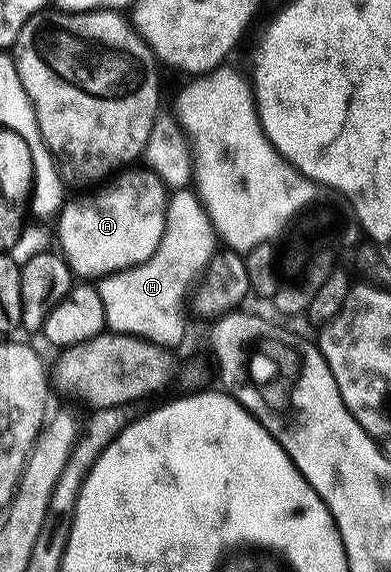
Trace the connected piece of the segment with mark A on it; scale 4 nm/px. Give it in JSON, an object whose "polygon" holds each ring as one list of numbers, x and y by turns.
{"polygon":[[137,169,122,170,105,185,110,187,97,189,102,191,82,194,85,195,82,199,70,198,56,216,55,239,61,242,60,254,64,255,74,276,85,281,97,281,124,267,147,261,151,253,159,249,165,228,167,188,153,171,133,170]]}

